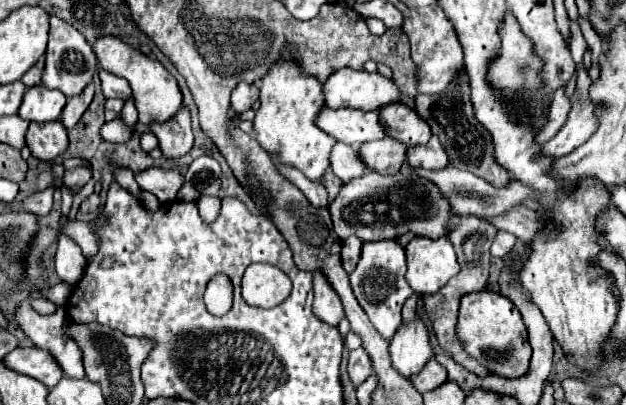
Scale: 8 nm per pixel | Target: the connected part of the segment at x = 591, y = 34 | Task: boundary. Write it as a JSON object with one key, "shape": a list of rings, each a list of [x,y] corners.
{"shape":[[[578,18],[579,26],[581,28],[582,34],[591,49],[591,68],[589,71],[589,77],[592,82],[597,80],[599,76],[599,60],[602,53],[602,41],[598,35],[596,35],[595,31],[593,30],[591,24],[581,18]]]}

